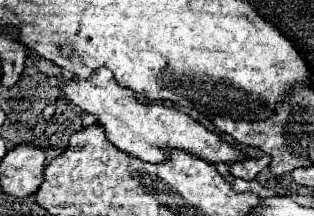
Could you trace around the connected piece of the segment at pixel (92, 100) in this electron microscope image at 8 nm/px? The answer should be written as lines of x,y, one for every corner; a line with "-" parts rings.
97,69
89,79
81,79
77,75
67,77
65,75
55,75
55,79
61,81
59,89
65,93
65,97
75,103
77,107
93,113
99,119
99,125
105,129
109,141
119,147
121,151
147,161
147,163
159,163
167,161
167,147
177,147
183,149
199,159
205,159
209,163
235,163
243,161
245,157
235,151
231,145
219,139
219,135
207,131
203,125
193,121
189,115
163,107
163,105
151,105
145,103
145,99
137,97
131,93
131,89
123,89
115,85
115,79
107,69

